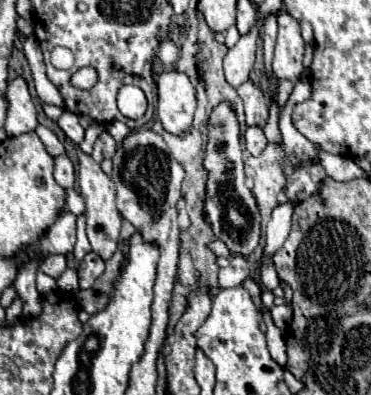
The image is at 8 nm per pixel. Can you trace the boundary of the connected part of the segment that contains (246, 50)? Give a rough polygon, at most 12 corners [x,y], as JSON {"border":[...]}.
{"border":[[258,27],[224,57],[232,87],[248,79],[254,65]]}

